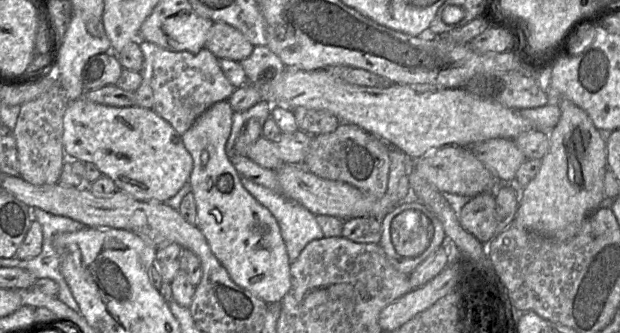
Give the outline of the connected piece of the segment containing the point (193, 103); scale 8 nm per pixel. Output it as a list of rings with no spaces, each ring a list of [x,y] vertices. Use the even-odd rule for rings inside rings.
[[[140,40],[144,56],[141,75],[154,93],[153,110],[182,136],[196,119],[217,102],[229,100],[235,87],[223,73],[219,59],[207,48],[197,54],[171,52],[149,41]]]

